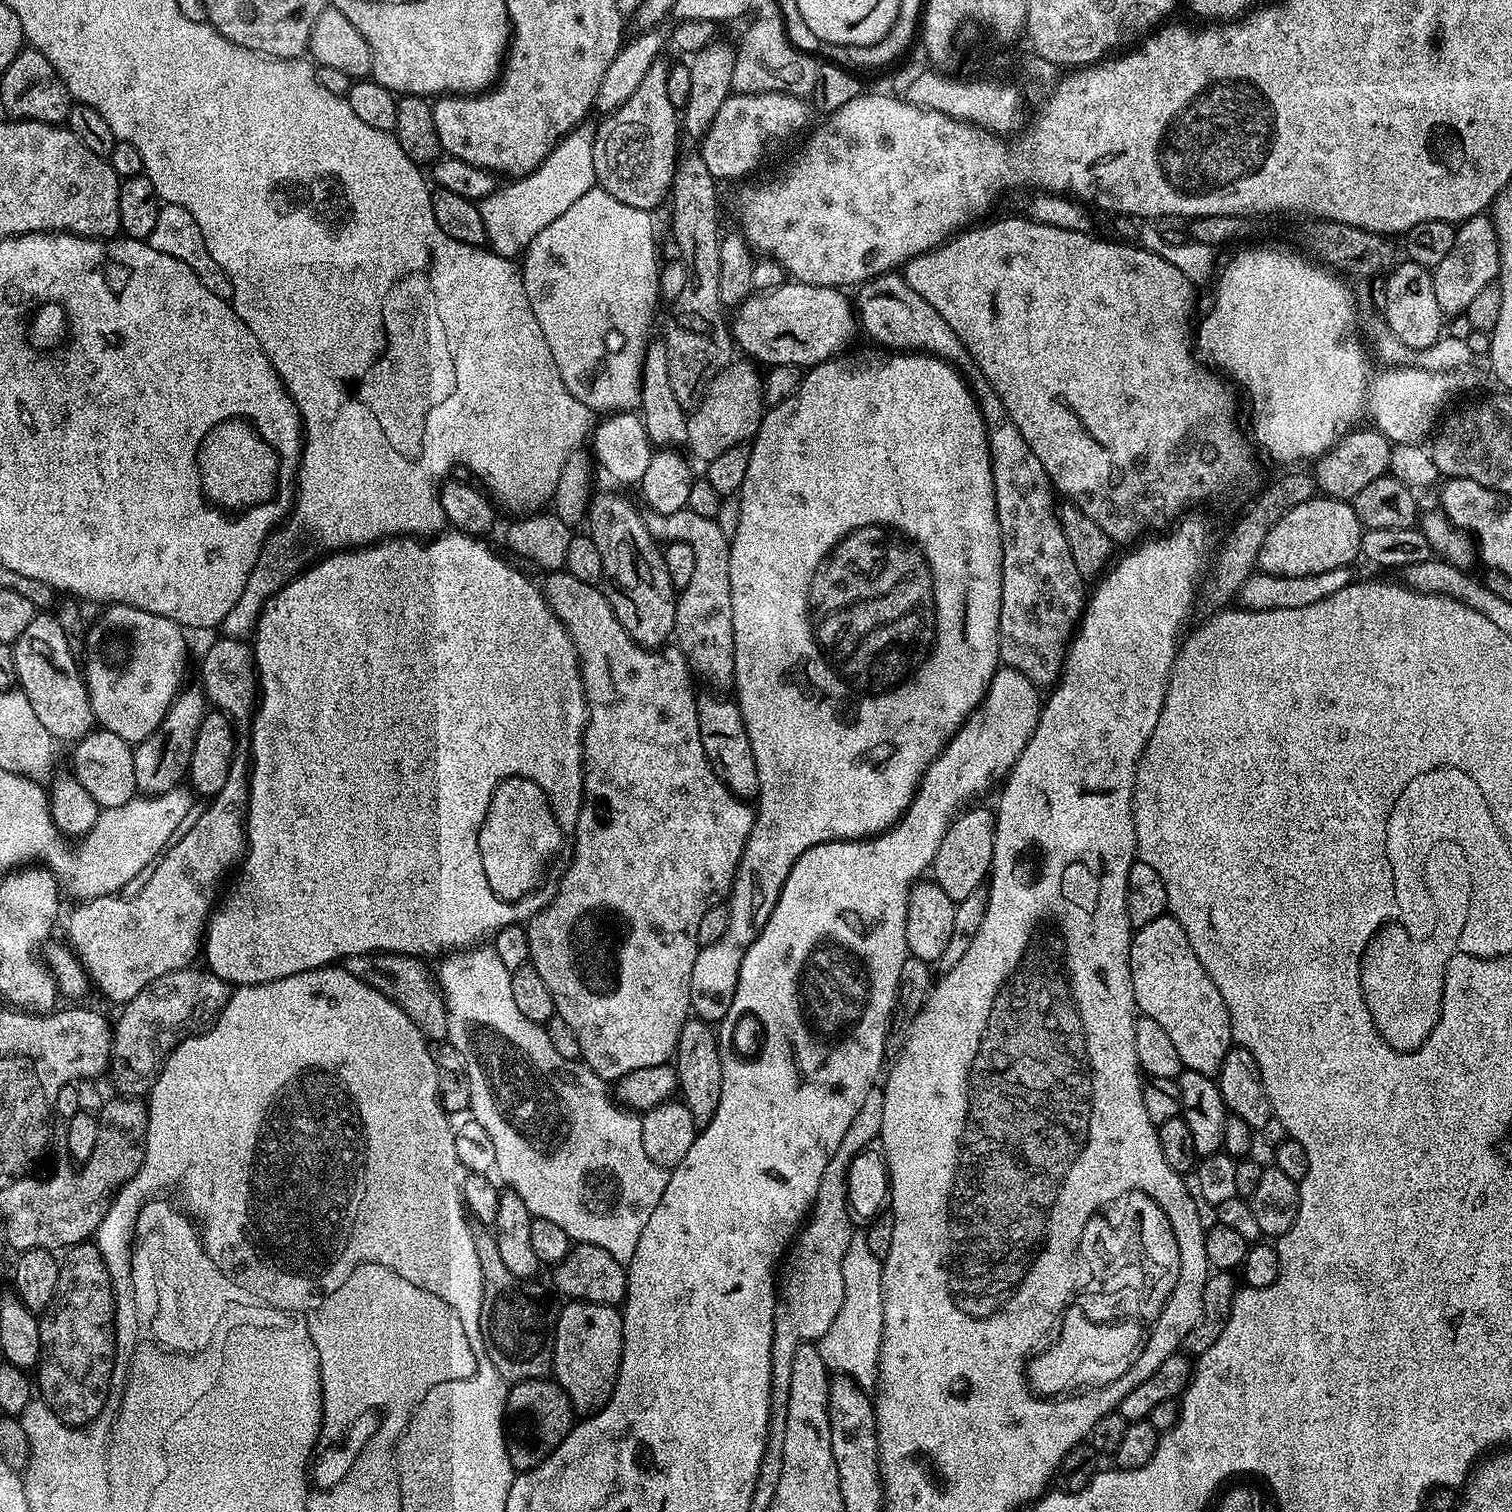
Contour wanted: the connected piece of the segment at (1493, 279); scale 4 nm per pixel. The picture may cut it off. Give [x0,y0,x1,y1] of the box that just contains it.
[1431,214,1500,317]

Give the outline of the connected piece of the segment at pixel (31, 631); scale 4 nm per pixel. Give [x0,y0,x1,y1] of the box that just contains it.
[12,614,96,742]

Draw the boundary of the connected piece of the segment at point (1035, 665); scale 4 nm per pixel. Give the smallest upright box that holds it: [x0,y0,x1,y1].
[970,374,1086,690]

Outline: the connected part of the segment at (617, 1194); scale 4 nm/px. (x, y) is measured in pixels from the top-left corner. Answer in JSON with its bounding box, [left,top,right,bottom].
[438,946,669,1265]

